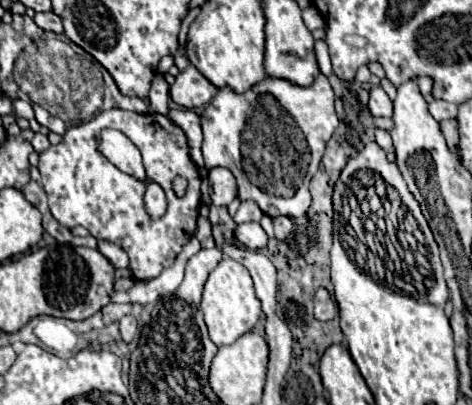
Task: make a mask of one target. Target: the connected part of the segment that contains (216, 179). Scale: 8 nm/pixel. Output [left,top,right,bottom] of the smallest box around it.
[207,167,237,205]

